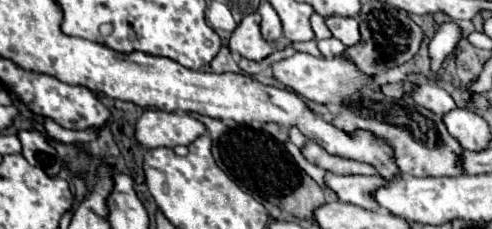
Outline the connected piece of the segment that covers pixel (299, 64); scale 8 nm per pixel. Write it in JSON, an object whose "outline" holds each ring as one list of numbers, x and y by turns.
{"outline":[[296,52,290,58,274,62,272,70,274,70,276,80,282,82,286,88,294,90,306,100,320,102,320,104,326,104,326,102,342,104,348,96,352,96,354,92,358,92,360,88,372,82,372,76,364,74,352,60,346,60,346,58,328,60,328,58,316,58,310,54,302,54,302,52]]}

